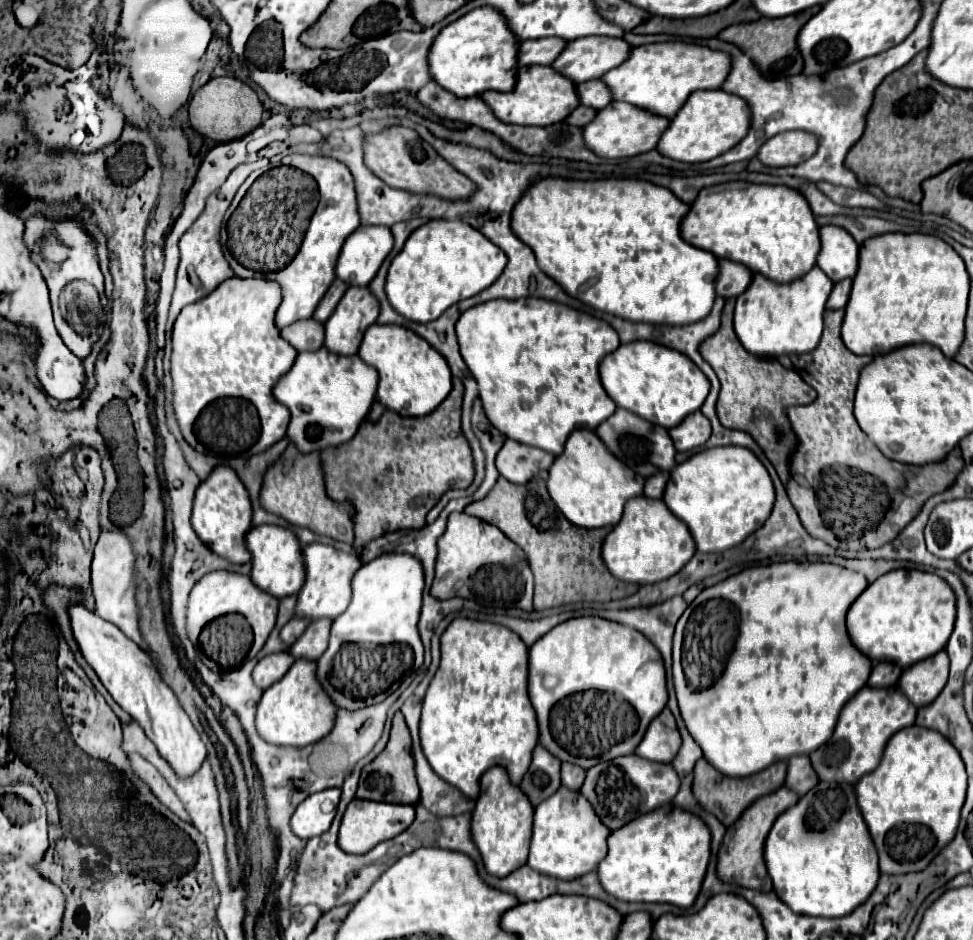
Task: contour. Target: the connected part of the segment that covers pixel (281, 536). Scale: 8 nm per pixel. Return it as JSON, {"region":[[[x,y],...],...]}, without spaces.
{"region":[[[254,526],[248,536],[246,536],[248,550],[252,552],[252,582],[258,584],[264,592],[276,596],[276,598],[286,598],[304,586],[304,556],[302,556],[302,546],[296,538],[296,534],[290,528],[282,526]]]}

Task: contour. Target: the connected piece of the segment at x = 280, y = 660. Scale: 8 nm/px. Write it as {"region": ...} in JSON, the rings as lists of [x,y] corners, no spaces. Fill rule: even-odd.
{"region":[[[276,652],[272,656],[264,656],[262,660],[258,660],[254,674],[252,674],[256,686],[266,690],[274,682],[278,682],[288,672],[288,668],[294,664],[294,660],[296,658],[290,652]]]}

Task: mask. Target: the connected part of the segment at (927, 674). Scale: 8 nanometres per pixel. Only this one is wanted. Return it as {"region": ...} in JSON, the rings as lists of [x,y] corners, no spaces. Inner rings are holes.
{"region":[[[940,650],[936,656],[920,660],[906,668],[900,676],[900,688],[914,706],[930,704],[946,686],[948,654]]]}

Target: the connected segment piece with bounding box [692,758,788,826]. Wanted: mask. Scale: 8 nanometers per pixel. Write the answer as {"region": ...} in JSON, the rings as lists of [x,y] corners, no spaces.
{"region":[[[700,758],[696,762],[696,768],[694,768],[694,786],[692,786],[692,792],[696,796],[696,800],[708,810],[712,812],[724,826],[730,826],[734,820],[740,818],[740,814],[744,812],[744,808],[748,808],[748,804],[768,792],[774,792],[774,788],[780,788],[786,780],[786,760],[780,760],[768,768],[764,768],[762,772],[756,772],[752,776],[746,776],[746,778],[730,778],[730,776],[724,776],[720,774],[706,758]]]}

